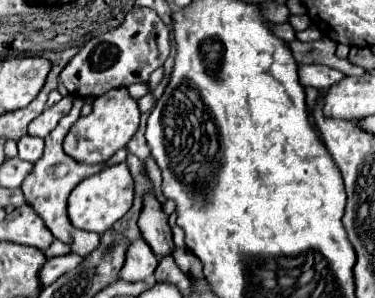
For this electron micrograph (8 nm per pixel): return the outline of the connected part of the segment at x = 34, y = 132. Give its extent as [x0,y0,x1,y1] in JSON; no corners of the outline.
[28,95,74,139]

